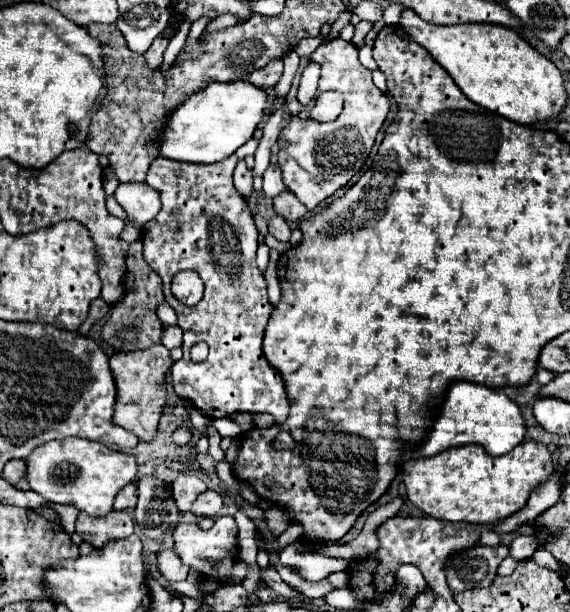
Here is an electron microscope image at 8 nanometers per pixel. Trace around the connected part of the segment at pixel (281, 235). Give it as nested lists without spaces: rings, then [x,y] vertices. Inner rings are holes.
[[[272,215],[270,217],[270,221],[268,221],[268,231],[270,231],[270,235],[274,235],[278,241],[288,241],[290,239],[290,227],[288,227],[288,223],[284,221],[284,217],[280,217],[280,215]]]

